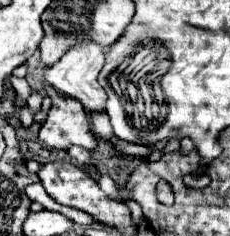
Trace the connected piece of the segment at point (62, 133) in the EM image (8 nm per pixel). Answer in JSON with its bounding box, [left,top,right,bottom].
[39,87,97,151]

